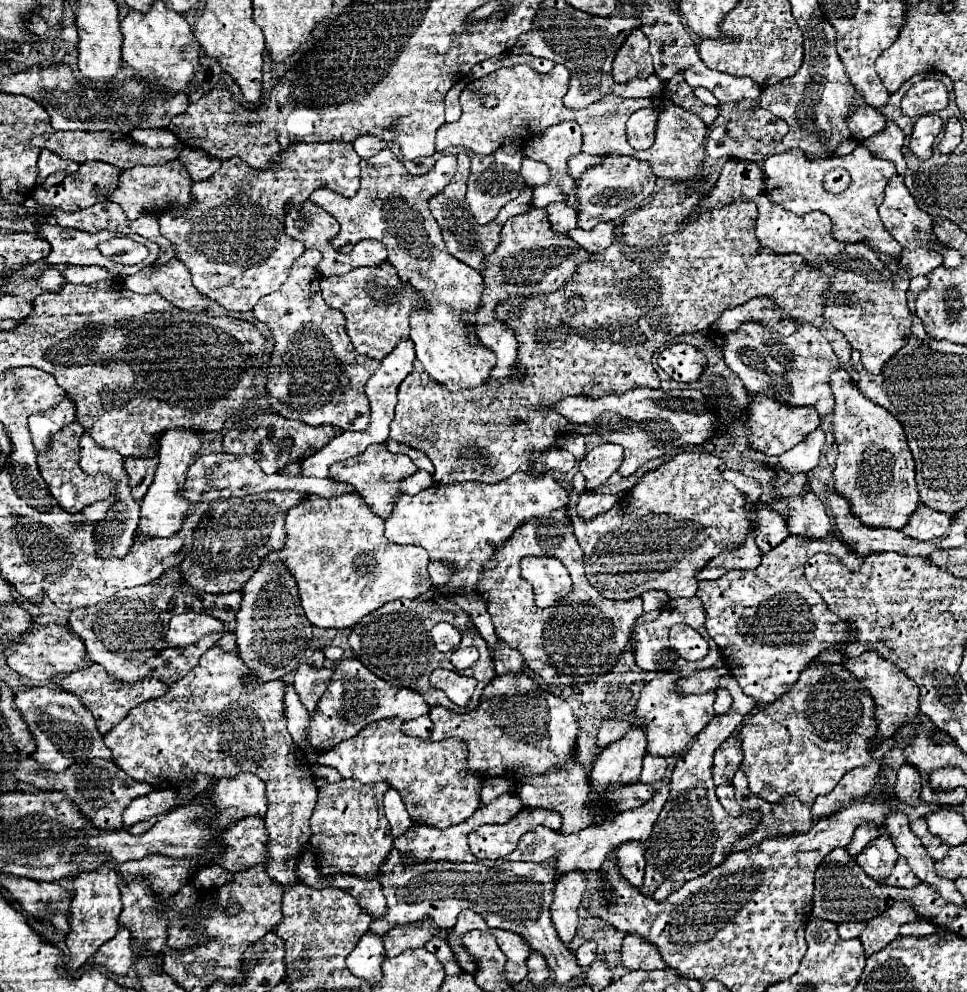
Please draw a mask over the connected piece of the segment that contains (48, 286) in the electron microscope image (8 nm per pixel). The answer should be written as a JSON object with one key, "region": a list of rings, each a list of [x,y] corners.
{"region":[[[45,269],[39,277],[39,287],[45,291],[59,291],[61,283],[63,283],[63,279],[57,269]]]}

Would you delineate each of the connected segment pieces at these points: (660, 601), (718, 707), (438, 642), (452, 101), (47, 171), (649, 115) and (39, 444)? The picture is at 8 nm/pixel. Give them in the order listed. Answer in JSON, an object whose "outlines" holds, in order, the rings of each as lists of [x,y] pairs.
{"outlines":[[[[645,591],[641,595],[643,599],[643,609],[645,611],[653,611],[653,609],[661,609],[669,603],[669,595],[667,593],[661,593],[661,591]]],[[[717,689],[717,699],[715,699],[715,713],[725,715],[731,709],[731,695],[725,689]]],[[[437,623],[431,629],[431,637],[433,637],[433,643],[439,651],[453,651],[461,641],[459,631],[449,623]]],[[[457,81],[453,85],[453,89],[449,89],[449,93],[445,95],[445,117],[447,121],[457,121],[457,117],[461,117],[461,107],[459,107],[459,95],[465,89],[465,81]]],[[[41,151],[41,157],[39,157],[39,177],[37,177],[37,183],[43,183],[45,177],[57,173],[57,171],[67,171],[67,173],[75,173],[79,169],[77,163],[73,161],[63,161],[61,157],[57,157],[55,153],[51,151]]],[[[655,106],[635,111],[627,121],[627,137],[633,149],[649,149],[653,145],[653,133],[656,129]]],[[[65,399],[63,403],[59,403],[57,407],[53,407],[47,413],[37,413],[31,415],[31,437],[33,437],[33,445],[37,449],[37,453],[45,453],[45,449],[49,447],[51,441],[51,433],[61,431],[65,425],[75,421],[75,409],[73,403],[69,399]]]]}

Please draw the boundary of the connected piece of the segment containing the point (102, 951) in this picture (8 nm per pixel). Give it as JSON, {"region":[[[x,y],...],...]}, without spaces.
{"region":[[[119,925],[117,935],[99,947],[99,951],[93,955],[93,961],[105,965],[109,971],[117,975],[127,975],[133,965],[133,947],[129,929],[125,929],[125,925]]]}

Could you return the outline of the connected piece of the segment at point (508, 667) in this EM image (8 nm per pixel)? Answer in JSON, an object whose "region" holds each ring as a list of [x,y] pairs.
{"region":[[[501,641],[499,651],[493,655],[493,663],[495,663],[497,675],[523,673],[523,657],[521,657],[521,653],[517,653],[515,649],[511,649],[503,641]]]}

